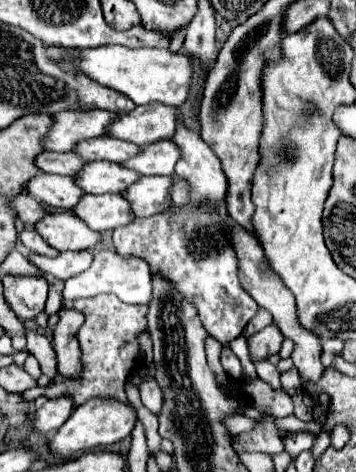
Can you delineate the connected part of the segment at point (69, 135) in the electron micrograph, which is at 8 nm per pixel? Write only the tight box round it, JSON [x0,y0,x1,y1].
[45,109,119,151]

